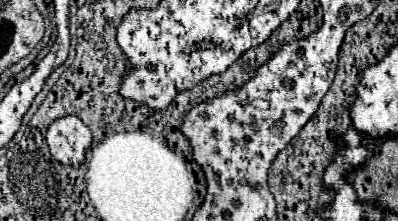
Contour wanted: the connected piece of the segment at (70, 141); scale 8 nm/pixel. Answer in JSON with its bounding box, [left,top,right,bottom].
[47,116,92,166]

